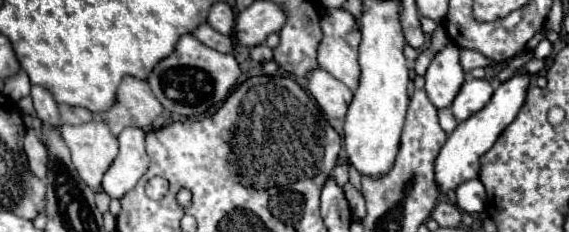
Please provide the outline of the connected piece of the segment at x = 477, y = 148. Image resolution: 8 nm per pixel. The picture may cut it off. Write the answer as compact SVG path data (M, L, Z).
M516 73L508 81L500 83L500 87L494 91L492 99L488 101L486 107L482 107L478 113L474 113L470 119L462 121L452 135L448 135L446 145L442 147L438 159L436 159L436 183L440 191L448 193L454 191L456 185L468 179L476 179L480 173L480 157L494 145L498 135L514 121L516 113L526 101L526 91L530 85L530 73Z

